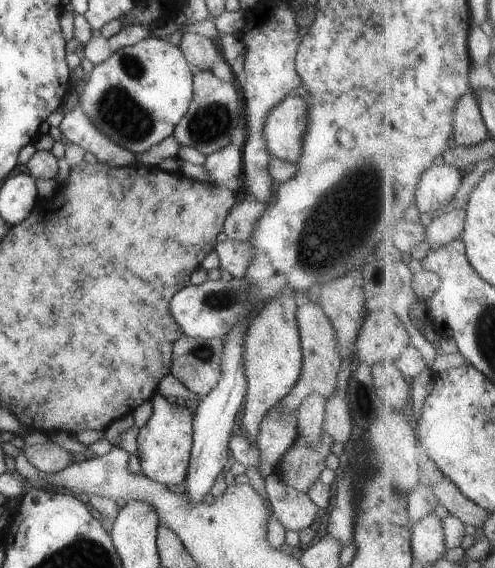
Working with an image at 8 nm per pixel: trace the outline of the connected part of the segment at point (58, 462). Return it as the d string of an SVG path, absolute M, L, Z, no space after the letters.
M47 440L46 444L34 444L21 447L26 461L42 473L56 473L65 468L71 462L70 453L62 449L58 444Z

